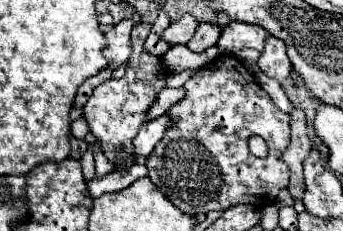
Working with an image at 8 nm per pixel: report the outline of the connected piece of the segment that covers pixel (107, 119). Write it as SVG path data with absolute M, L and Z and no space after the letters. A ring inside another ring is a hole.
M138 23L132 29L132 55L126 63L124 77L98 85L88 103L84 105L84 117L90 125L90 131L100 139L102 153L116 169L128 169L136 163L132 139L138 135L142 123L148 121L146 113L154 103L154 97L166 87L166 77L170 73L162 67L162 57L154 57L144 49L144 41L150 29L152 25L148 23Z

